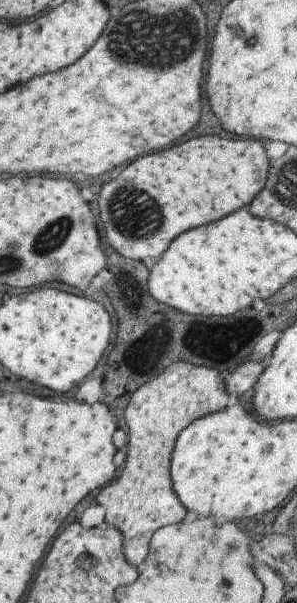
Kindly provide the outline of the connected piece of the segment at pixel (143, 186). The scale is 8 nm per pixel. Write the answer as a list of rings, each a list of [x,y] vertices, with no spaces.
[[[204,135],[204,137],[194,137],[194,139],[188,139],[188,141],[182,141],[178,145],[172,145],[170,151],[156,151],[144,157],[138,157],[134,159],[132,163],[128,163],[118,177],[114,177],[112,181],[104,183],[98,191],[98,217],[100,217],[100,223],[102,223],[102,231],[104,231],[104,237],[106,241],[110,243],[110,247],[120,253],[122,257],[128,257],[128,259],[134,259],[134,261],[141,261],[144,257],[152,257],[157,259],[159,255],[164,251],[164,247],[174,239],[174,235],[180,235],[192,227],[198,227],[198,225],[204,225],[204,223],[212,223],[236,209],[242,209],[246,207],[252,197],[258,195],[258,191],[264,187],[264,181],[266,181],[266,171],[268,171],[268,161],[266,161],[266,155],[264,155],[264,147],[260,141],[252,141],[252,139],[224,139],[224,137],[218,137],[218,135]]]

